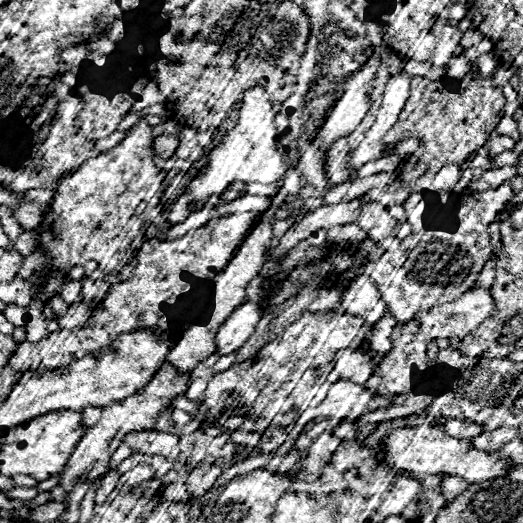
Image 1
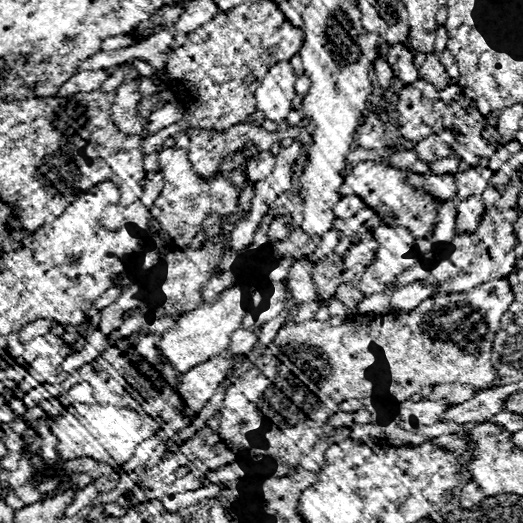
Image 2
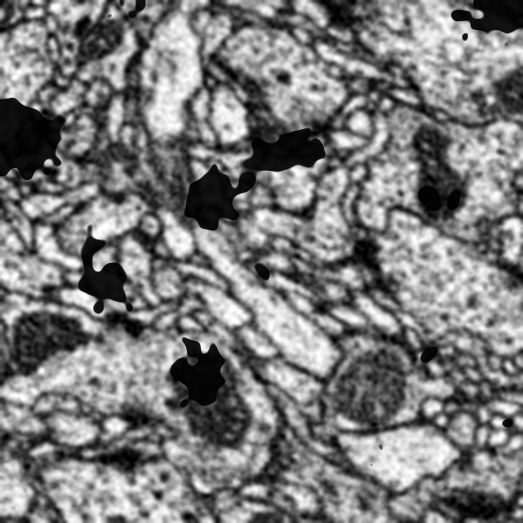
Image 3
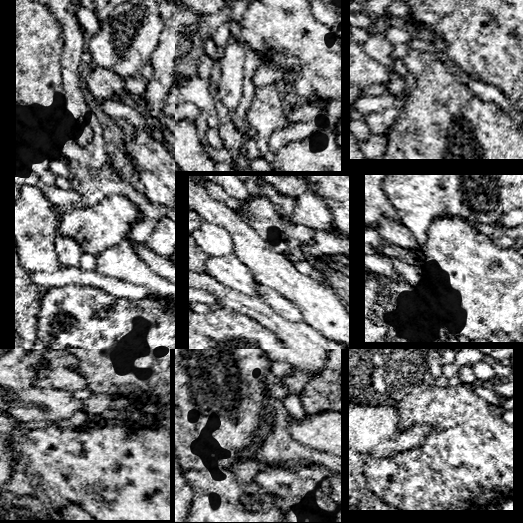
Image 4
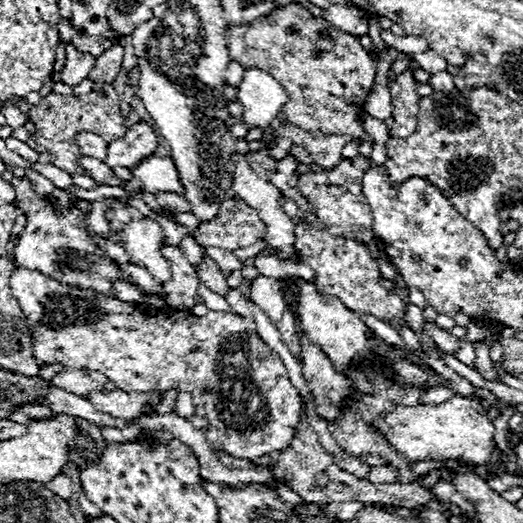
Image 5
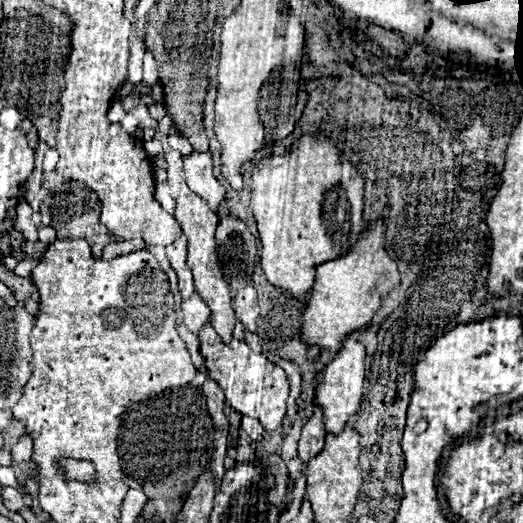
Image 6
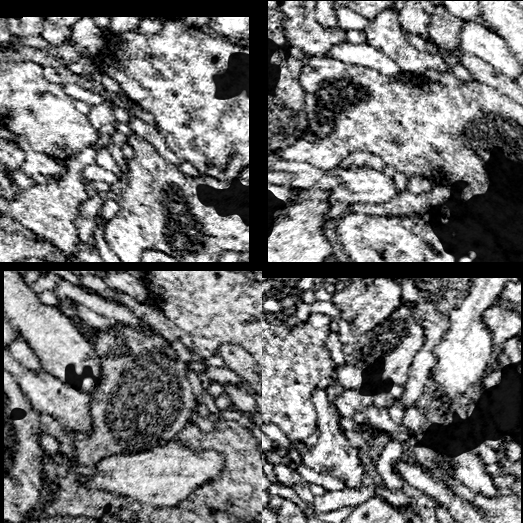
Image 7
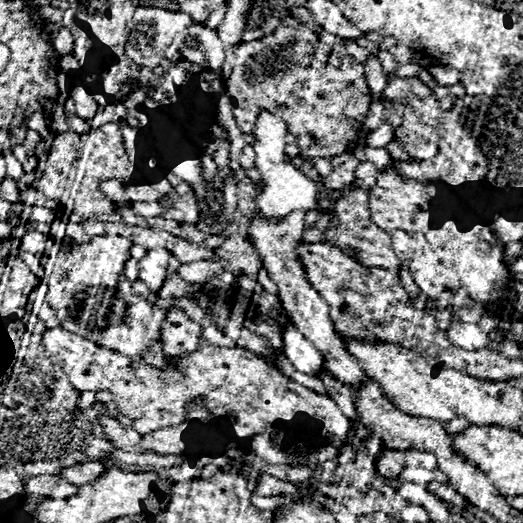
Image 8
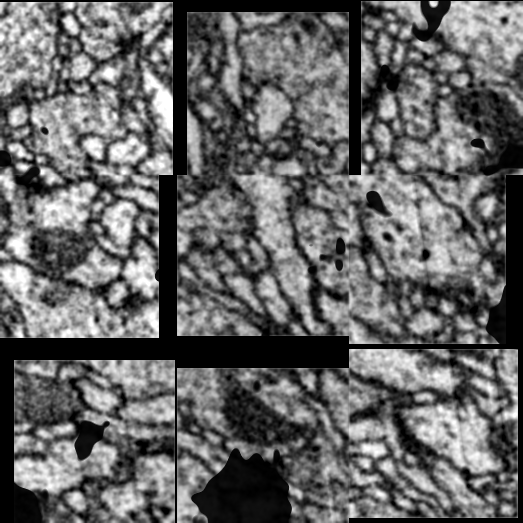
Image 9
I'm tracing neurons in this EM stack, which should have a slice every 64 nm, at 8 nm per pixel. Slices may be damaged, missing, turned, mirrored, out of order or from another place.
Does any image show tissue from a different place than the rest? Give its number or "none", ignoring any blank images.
6

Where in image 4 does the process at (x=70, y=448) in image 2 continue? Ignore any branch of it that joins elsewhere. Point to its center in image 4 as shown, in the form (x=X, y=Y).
(x=372, y=430)

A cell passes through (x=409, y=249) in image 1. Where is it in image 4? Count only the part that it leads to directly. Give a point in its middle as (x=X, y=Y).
(x=31, y=224)

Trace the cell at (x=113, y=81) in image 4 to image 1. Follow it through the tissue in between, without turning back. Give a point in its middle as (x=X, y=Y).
(x=445, y=48)

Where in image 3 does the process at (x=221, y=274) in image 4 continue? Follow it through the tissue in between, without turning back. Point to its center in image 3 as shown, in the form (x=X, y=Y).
(x=218, y=303)

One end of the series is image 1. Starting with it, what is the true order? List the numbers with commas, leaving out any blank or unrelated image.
1, 8, 9, 5, 2, 3, 7, 4

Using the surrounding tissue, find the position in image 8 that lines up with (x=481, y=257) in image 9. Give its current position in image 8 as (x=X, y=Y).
(x=517, y=275)

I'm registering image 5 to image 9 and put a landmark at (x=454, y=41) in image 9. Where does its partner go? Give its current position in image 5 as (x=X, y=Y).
(x=440, y=38)

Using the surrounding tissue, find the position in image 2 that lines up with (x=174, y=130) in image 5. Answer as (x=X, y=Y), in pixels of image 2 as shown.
(x=343, y=130)

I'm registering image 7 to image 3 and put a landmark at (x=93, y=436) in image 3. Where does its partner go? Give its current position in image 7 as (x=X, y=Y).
(x=400, y=192)

